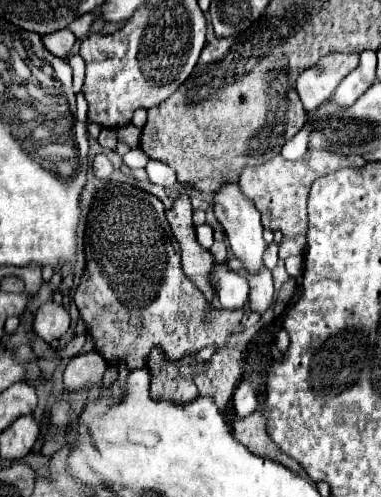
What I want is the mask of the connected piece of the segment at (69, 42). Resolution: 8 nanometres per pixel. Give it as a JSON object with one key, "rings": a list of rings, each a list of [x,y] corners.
{"rings":[[[63,29],[63,31],[57,31],[57,33],[51,33],[51,35],[45,35],[45,37],[43,37],[45,47],[47,47],[53,55],[57,55],[57,57],[61,57],[61,59],[65,59],[65,57],[71,53],[75,41],[77,41],[77,39],[75,39],[75,35],[73,35],[69,29]]]}

